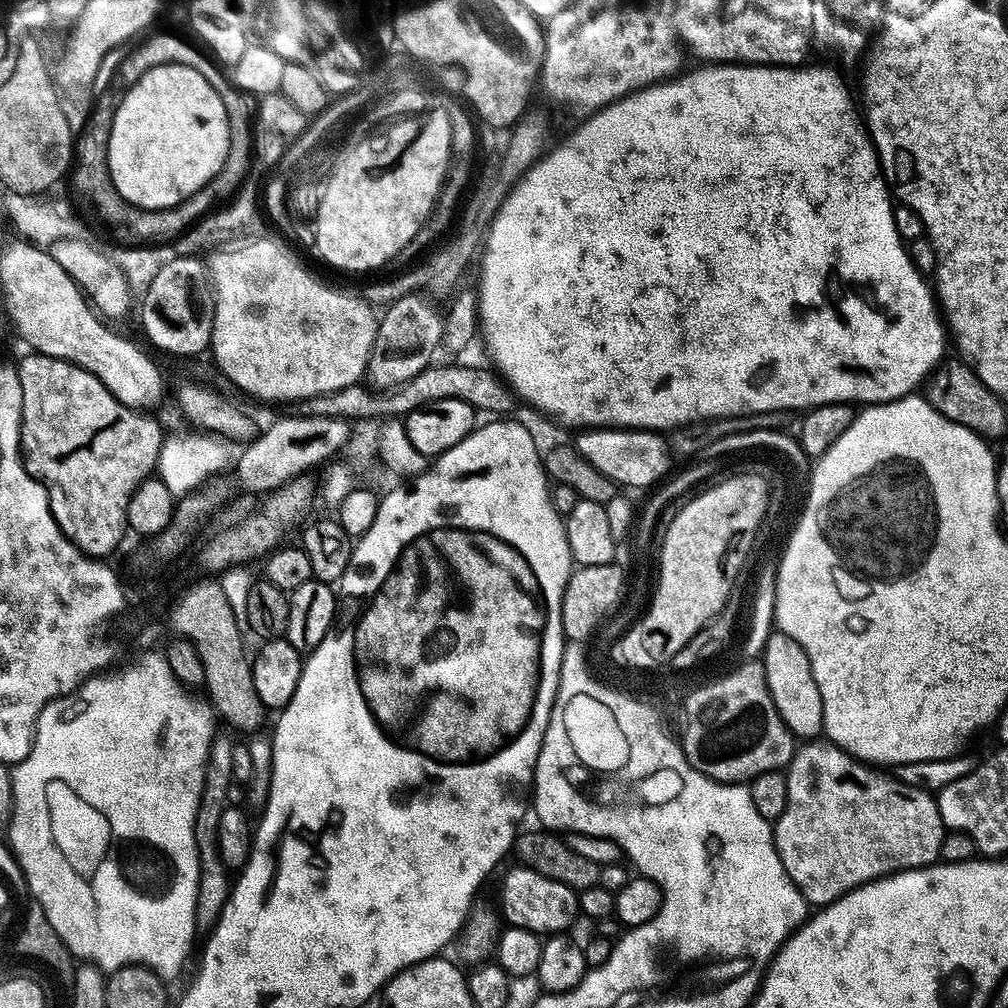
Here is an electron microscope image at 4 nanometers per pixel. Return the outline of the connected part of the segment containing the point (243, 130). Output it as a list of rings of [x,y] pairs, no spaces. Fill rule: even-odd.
[[[223,71],[212,72],[210,86],[214,86],[218,98],[222,98],[222,106],[226,106],[226,112],[232,112],[232,123],[228,125],[230,130],[228,157],[222,170],[206,187],[173,208],[139,208],[126,202],[126,198],[122,198],[122,194],[118,194],[118,190],[110,178],[108,151],[110,150],[110,134],[114,126],[114,114],[120,105],[121,93],[108,88],[100,97],[98,95],[95,97],[84,128],[74,136],[74,163],[70,169],[70,180],[76,183],[77,190],[92,203],[92,208],[100,215],[101,222],[121,240],[119,241],[121,245],[171,245],[193,224],[203,220],[217,206],[223,205],[249,175],[250,161],[254,155],[254,140],[252,144],[254,120],[253,117],[252,120],[250,118],[249,97],[243,92],[236,96],[240,89]]]

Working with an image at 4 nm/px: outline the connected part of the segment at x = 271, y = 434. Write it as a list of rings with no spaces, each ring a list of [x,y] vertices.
[[[303,414],[284,416],[265,427],[256,440],[243,449],[236,464],[236,484],[244,492],[267,494],[295,476],[309,473],[318,464],[331,461],[346,443],[349,421]]]

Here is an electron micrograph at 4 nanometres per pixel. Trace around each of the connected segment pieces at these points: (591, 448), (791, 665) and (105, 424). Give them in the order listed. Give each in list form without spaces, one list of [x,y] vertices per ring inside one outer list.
[[[593,428],[579,433],[574,446],[594,466],[602,470],[618,486],[628,488],[648,488],[659,485],[669,475],[668,467],[674,461],[669,441],[663,435],[647,430],[627,428]]]
[[[773,630],[765,644],[762,663],[770,698],[774,698],[774,706],[782,722],[786,722],[786,726],[791,730],[793,737],[819,737],[824,731],[822,694],[818,694],[818,682],[814,682],[814,674],[810,670],[810,658],[806,650],[802,650],[802,646],[798,646],[798,642],[794,642],[794,638],[790,638],[785,632]]]
[[[28,354],[24,361],[19,361],[18,371],[22,382],[22,418],[20,419],[20,447],[22,449],[22,459],[24,468],[29,476],[39,480],[48,491],[48,501],[50,510],[58,522],[58,526],[64,531],[64,535],[80,549],[86,556],[93,558],[108,558],[108,555],[119,546],[124,540],[124,532],[129,531],[128,507],[130,498],[134,490],[146,479],[149,479],[157,471],[160,462],[160,447],[166,439],[166,432],[160,429],[158,421],[152,414],[145,414],[135,408],[128,408],[94,374],[90,374],[85,368],[80,368],[76,364],[71,364],[65,360],[59,360],[53,356],[41,356],[39,354]]]

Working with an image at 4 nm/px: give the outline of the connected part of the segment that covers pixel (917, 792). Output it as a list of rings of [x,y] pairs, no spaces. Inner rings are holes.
[[[804,742],[792,753],[792,760],[788,763],[786,775],[788,777],[788,793],[786,794],[786,810],[774,821],[774,839],[776,849],[782,858],[782,866],[788,877],[798,886],[804,899],[812,906],[833,904],[838,898],[842,898],[850,890],[858,886],[868,884],[871,880],[879,880],[881,876],[890,876],[893,872],[903,872],[905,868],[925,868],[927,864],[934,864],[940,860],[942,850],[942,838],[945,834],[944,819],[936,805],[936,796],[931,791],[923,788],[908,786],[895,775],[887,776],[887,771],[879,767],[865,764],[862,760],[855,760],[849,752],[842,751],[837,744],[823,742]]]

